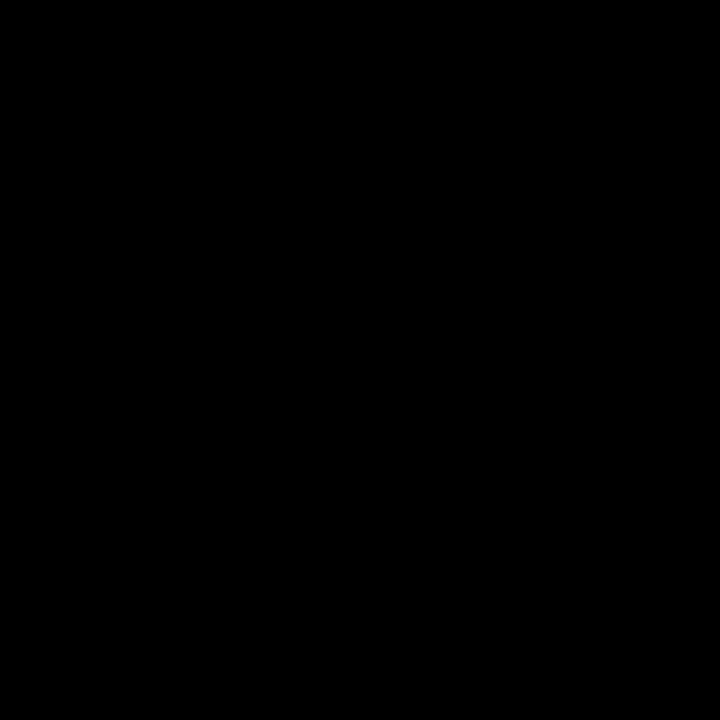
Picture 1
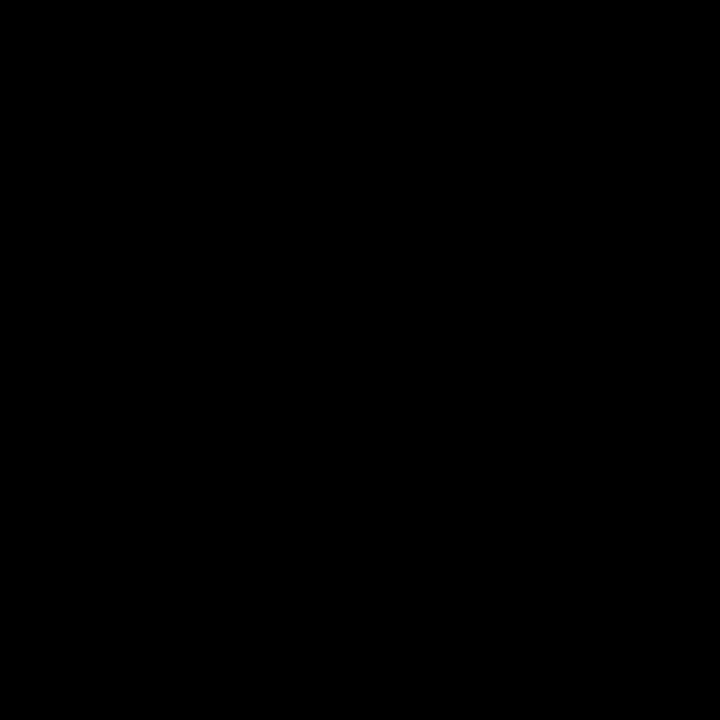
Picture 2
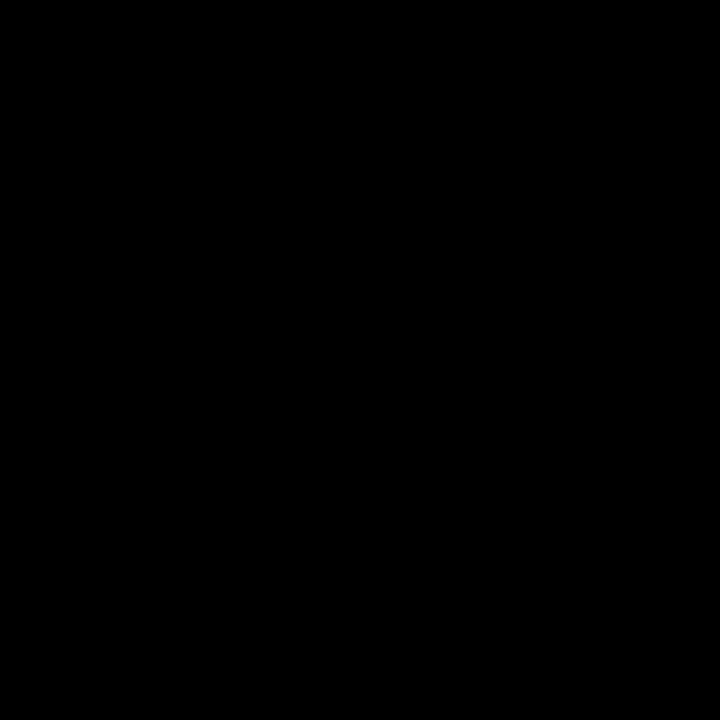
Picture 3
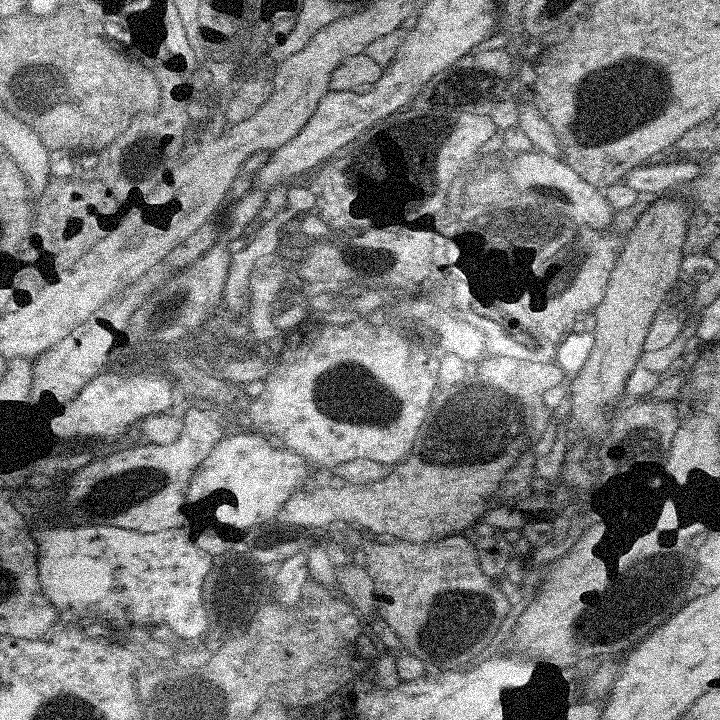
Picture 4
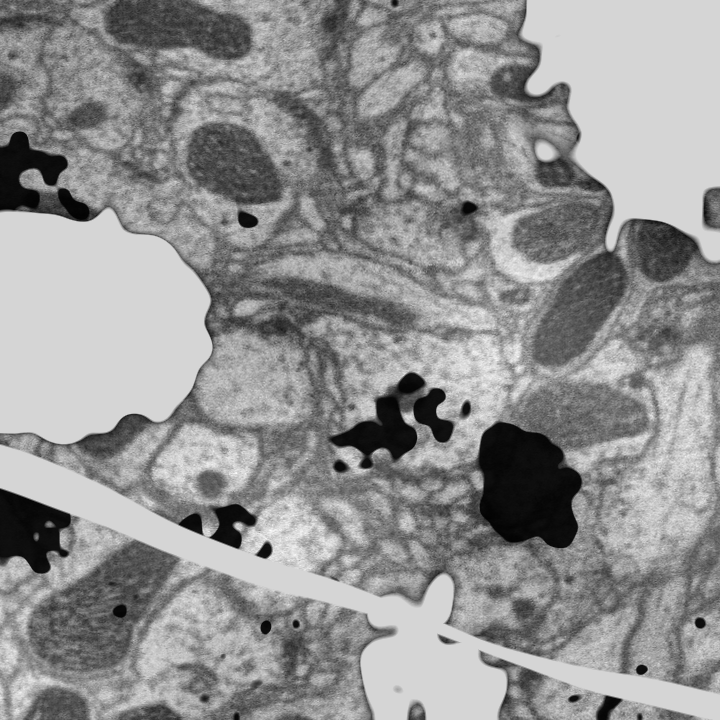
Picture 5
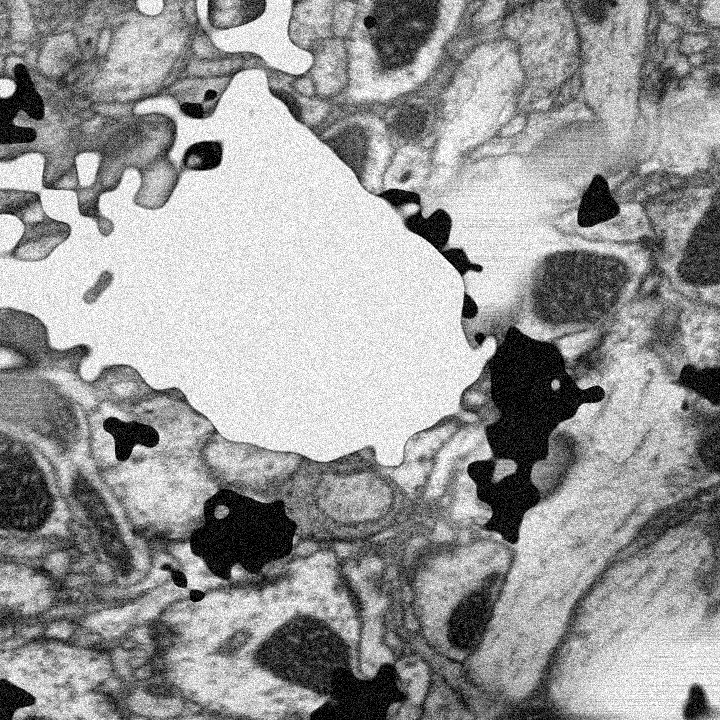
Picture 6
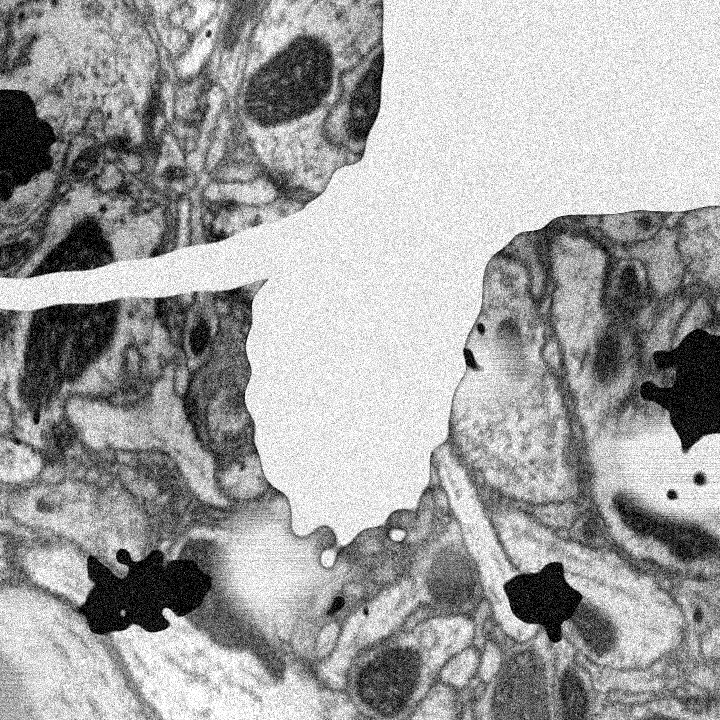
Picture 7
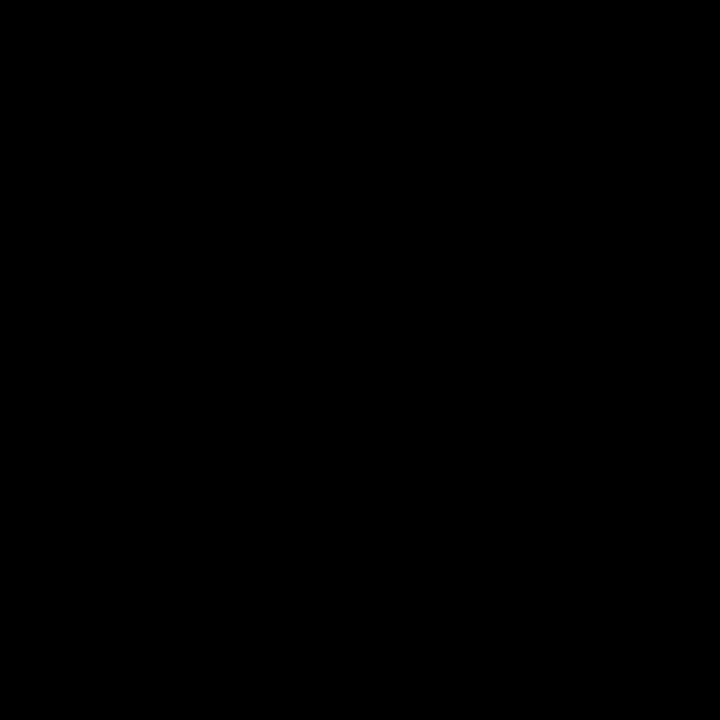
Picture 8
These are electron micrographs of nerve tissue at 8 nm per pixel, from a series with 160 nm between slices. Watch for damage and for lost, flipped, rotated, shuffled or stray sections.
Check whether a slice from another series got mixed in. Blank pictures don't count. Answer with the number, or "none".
none

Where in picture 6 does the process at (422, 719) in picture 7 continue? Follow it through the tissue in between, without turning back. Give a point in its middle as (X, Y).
(625, 222)

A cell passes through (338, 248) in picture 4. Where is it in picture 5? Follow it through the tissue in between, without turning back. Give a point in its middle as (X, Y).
(413, 230)

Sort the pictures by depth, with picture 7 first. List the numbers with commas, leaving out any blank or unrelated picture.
7, 6, 4, 5

